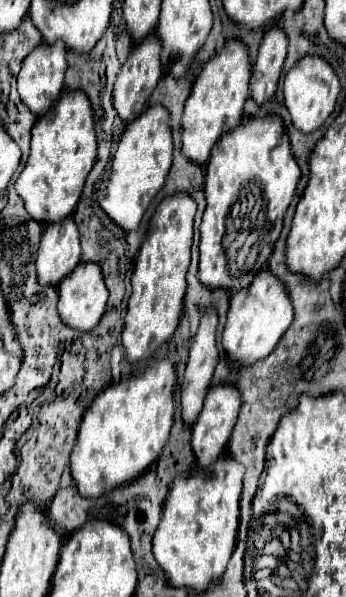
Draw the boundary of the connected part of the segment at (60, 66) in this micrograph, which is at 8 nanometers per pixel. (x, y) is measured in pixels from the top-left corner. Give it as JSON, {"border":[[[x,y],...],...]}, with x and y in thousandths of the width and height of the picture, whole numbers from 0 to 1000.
{"border":[[[165,67],[159,74],[113,74],[84,90],[84,97],[66,101],[61,121],[49,127],[49,151],[55,151],[66,174],[101,194],[130,191],[153,178],[153,171],[165,171],[165,164],[182,151],[182,127],[188,127],[188,117],[194,117],[194,97],[188,94],[194,94],[194,77],[188,77],[188,70]]]}

